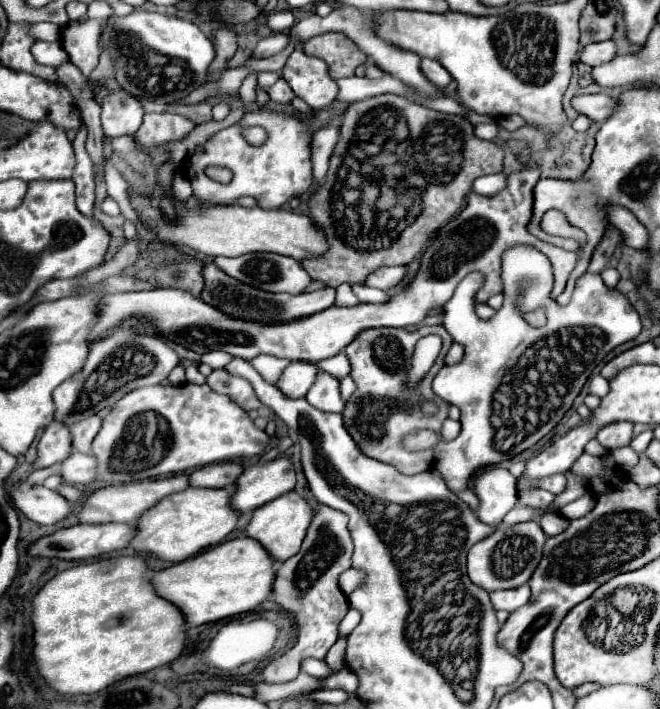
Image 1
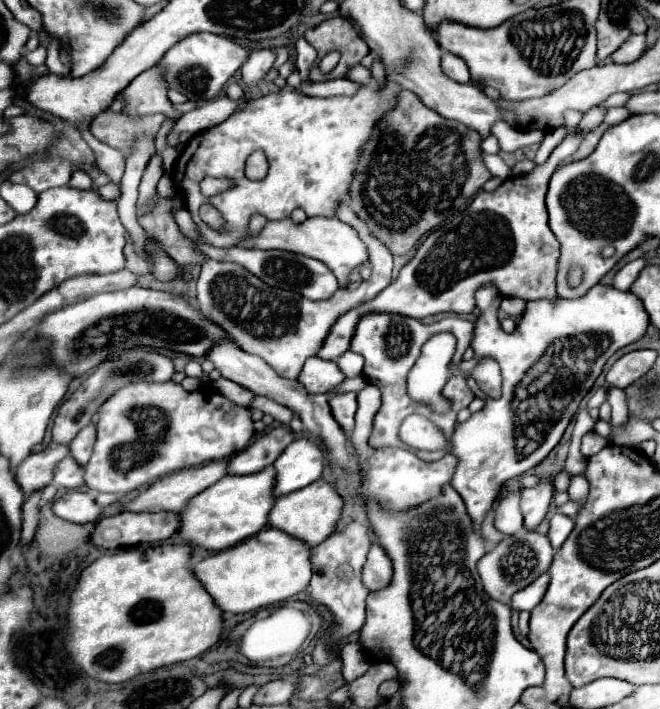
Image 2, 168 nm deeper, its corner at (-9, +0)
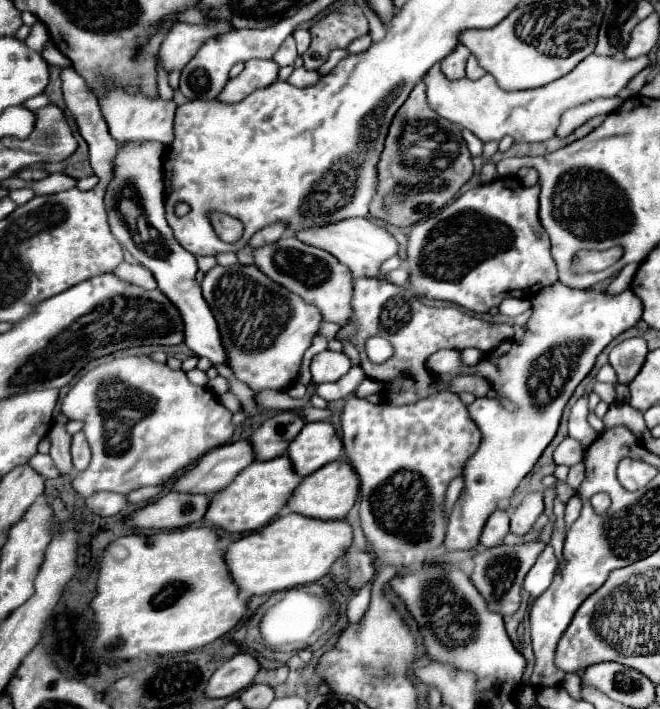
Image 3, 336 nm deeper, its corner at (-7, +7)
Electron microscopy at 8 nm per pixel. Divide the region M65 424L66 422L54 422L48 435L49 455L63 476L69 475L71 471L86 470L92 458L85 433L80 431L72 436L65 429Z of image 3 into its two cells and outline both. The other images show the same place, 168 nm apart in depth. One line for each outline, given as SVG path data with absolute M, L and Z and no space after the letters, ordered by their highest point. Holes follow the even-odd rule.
M54 422L50 428L48 440L50 440L51 459L63 476L74 471L71 456L72 435L65 429L66 422Z
M83 431L72 436L71 456L74 471L81 472L87 469L92 458L91 447Z

